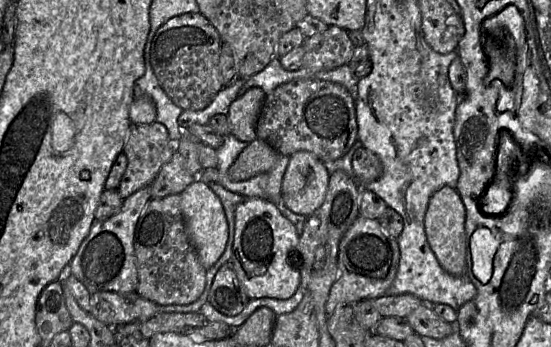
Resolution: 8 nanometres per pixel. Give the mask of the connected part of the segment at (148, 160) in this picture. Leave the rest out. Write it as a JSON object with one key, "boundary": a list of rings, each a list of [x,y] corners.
{"boundary":[[[157,121],[150,124],[131,122],[123,148],[128,165],[117,189],[120,196],[126,199],[139,189],[150,186],[162,166],[171,159],[175,150],[175,143],[170,140],[168,130],[163,124]]]}

